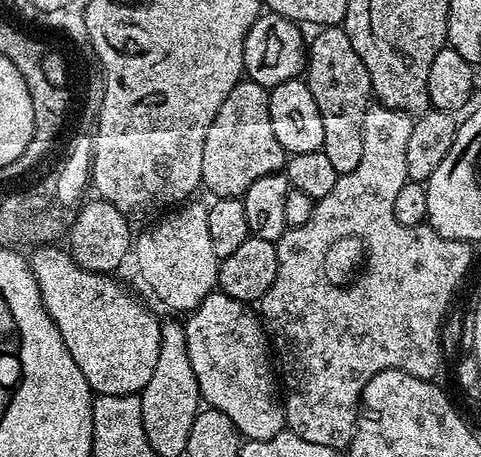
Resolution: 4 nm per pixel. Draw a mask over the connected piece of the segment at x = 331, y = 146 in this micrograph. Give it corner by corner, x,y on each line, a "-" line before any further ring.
324,26
317,32
320,33
313,40
311,37
306,48
306,83
322,114
322,151
330,158
334,170
345,176
362,162
362,122
366,122
366,114
374,100
372,83
362,58
358,58
358,50
350,46
350,38
343,27

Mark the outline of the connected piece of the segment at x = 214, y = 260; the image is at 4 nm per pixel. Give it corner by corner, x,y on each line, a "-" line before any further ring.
202,203
192,204
181,212
172,212
164,216
153,228
137,235
134,240
134,260
140,267
140,276
152,287
152,292
168,308
176,312
191,314
208,295
214,292
220,274
220,260
214,254
214,246
210,243
210,226
206,226
208,209

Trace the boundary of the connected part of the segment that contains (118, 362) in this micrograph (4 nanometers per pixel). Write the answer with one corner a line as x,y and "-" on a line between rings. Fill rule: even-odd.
63,247
40,248
30,256
32,273
38,282
40,297
49,318
58,326
70,358
78,362
82,378
96,396
134,396
141,393
158,365
161,321
156,321
111,275
87,272
72,261

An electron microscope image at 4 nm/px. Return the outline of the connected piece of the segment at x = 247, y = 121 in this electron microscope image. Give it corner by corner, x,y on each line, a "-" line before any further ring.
247,78
241,79
240,83
236,84
230,90
230,94
226,94
226,102
222,102
222,106
218,106
218,110
214,114
214,122
210,122
210,130
206,130
206,142
202,146
202,174
200,179
203,187
209,188
213,193
213,197
219,198
222,196
243,197
246,190
250,190
250,186
254,186
254,182
258,182
258,178
266,178
270,174
280,172
286,163
286,153
282,142
278,142
278,138
274,135
274,126
270,123
270,106
268,105
269,89
263,88
260,84
256,84
253,80

